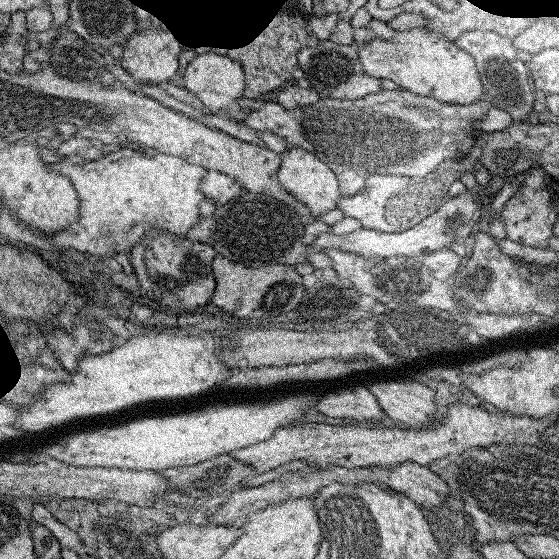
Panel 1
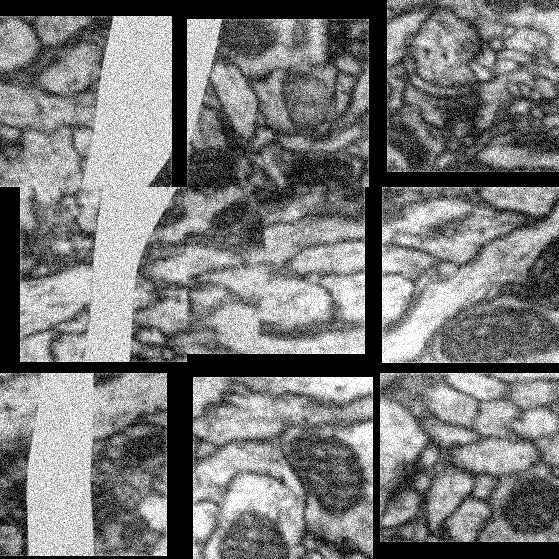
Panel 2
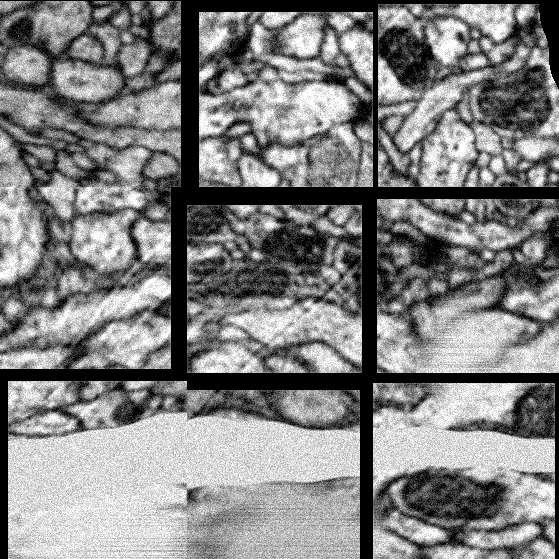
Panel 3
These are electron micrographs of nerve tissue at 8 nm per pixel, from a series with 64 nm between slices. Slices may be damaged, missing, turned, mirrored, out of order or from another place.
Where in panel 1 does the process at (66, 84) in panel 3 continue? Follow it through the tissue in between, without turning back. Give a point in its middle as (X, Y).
(217, 80)

